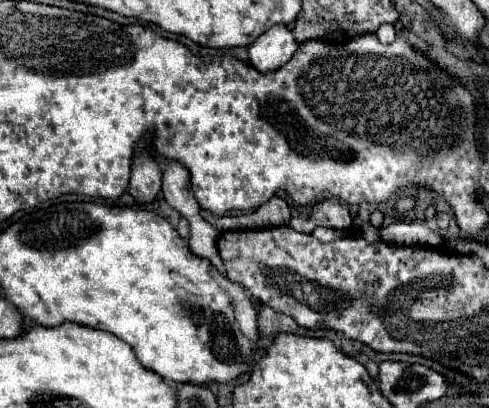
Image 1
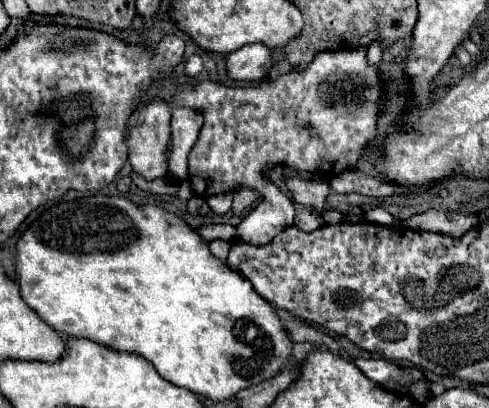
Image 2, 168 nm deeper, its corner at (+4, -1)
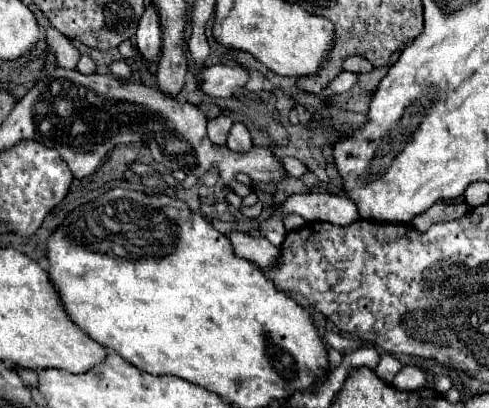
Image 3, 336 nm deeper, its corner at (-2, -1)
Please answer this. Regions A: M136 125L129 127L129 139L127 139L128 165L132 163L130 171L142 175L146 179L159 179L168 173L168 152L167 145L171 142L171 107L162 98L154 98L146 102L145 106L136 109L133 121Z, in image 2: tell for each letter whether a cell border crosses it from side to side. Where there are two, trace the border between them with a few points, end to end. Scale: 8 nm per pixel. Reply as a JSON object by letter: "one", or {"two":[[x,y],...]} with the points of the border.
{"A":"one"}

